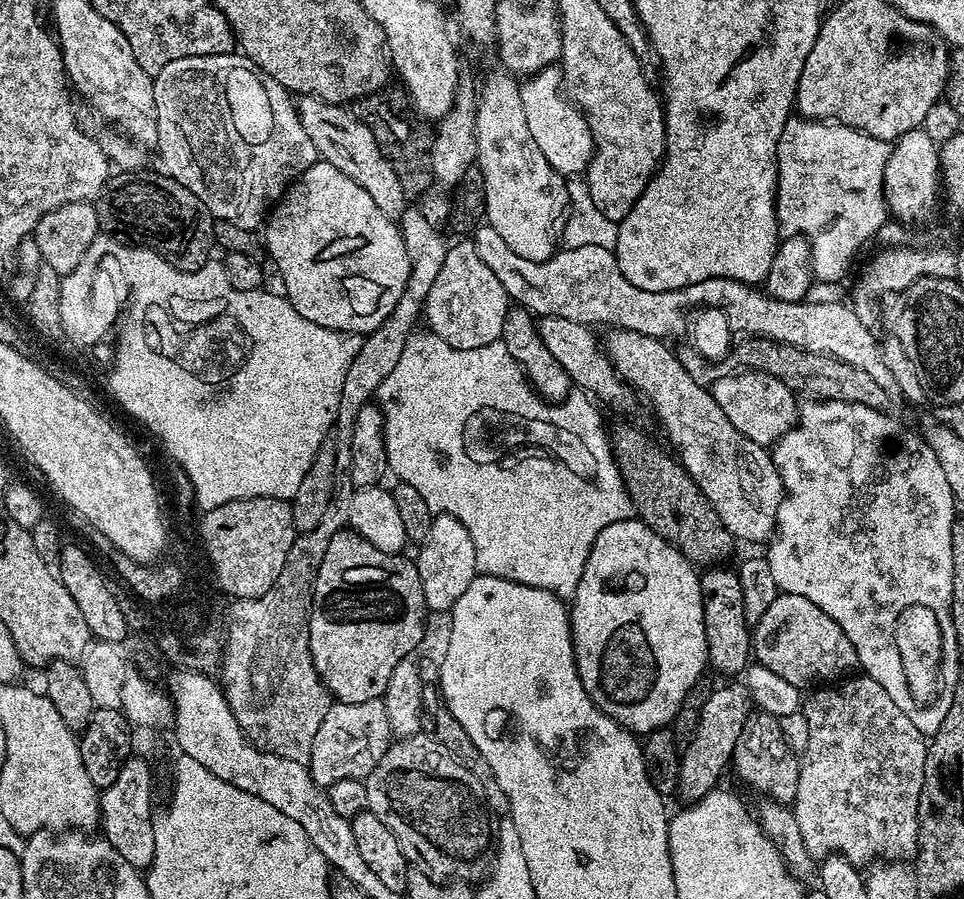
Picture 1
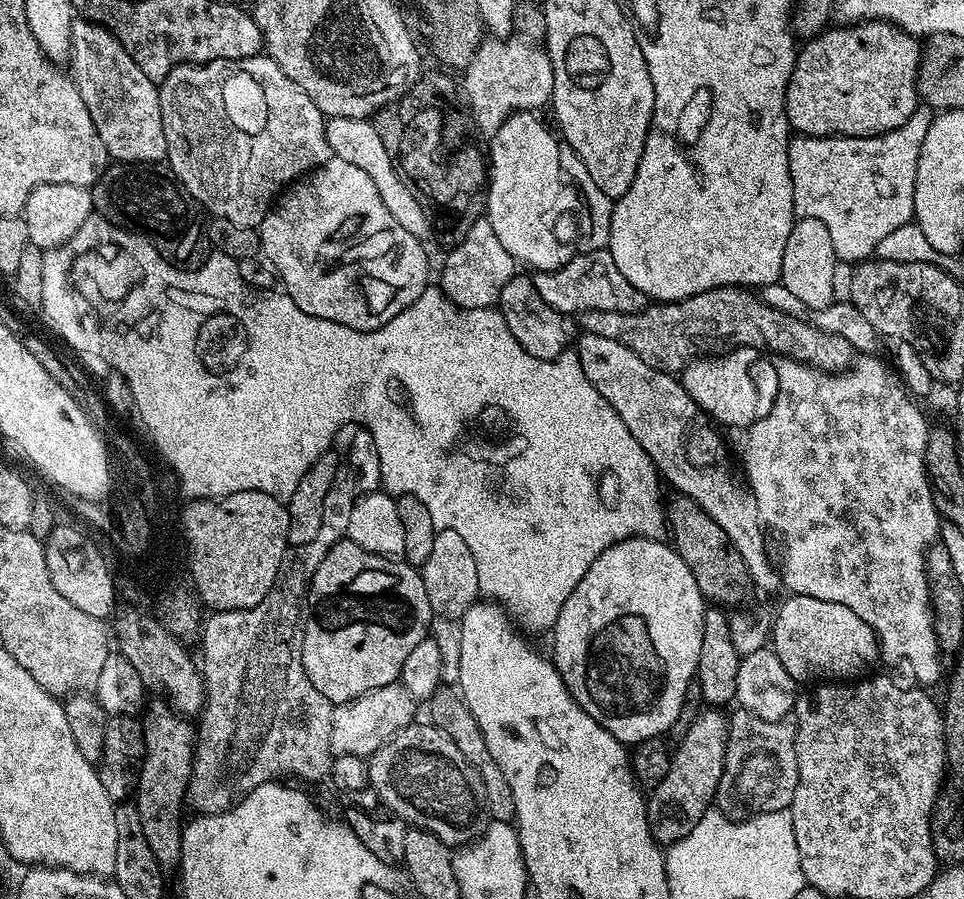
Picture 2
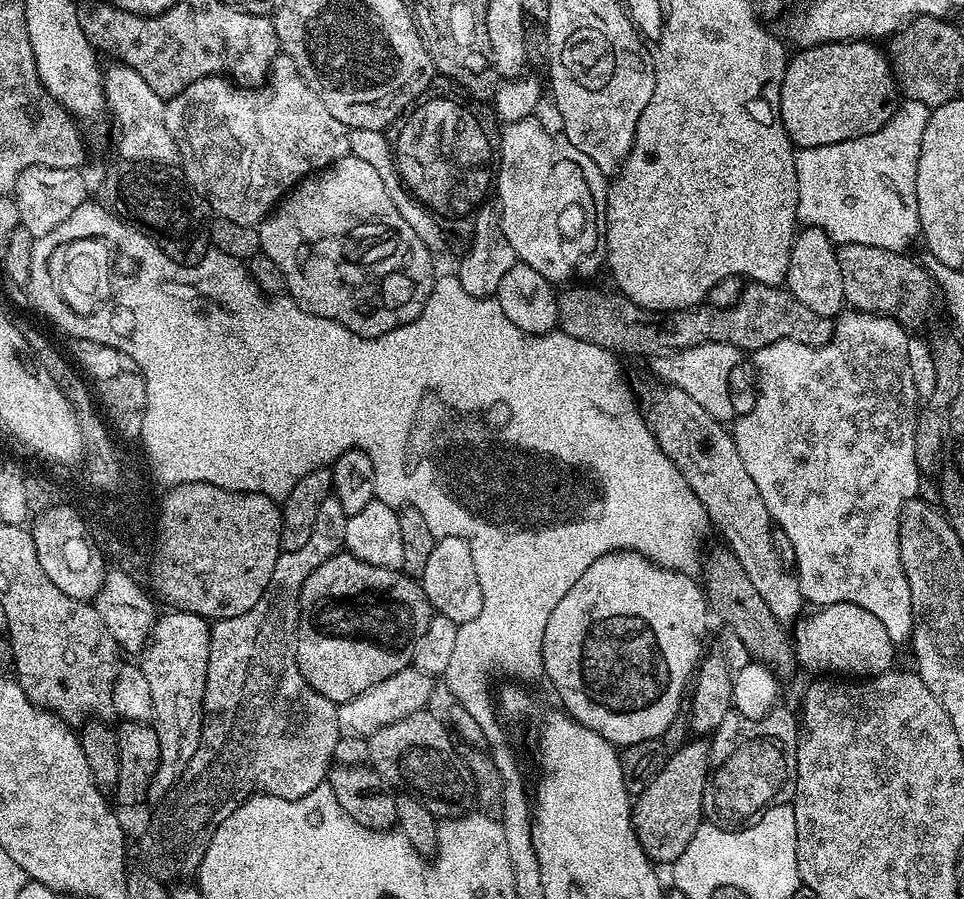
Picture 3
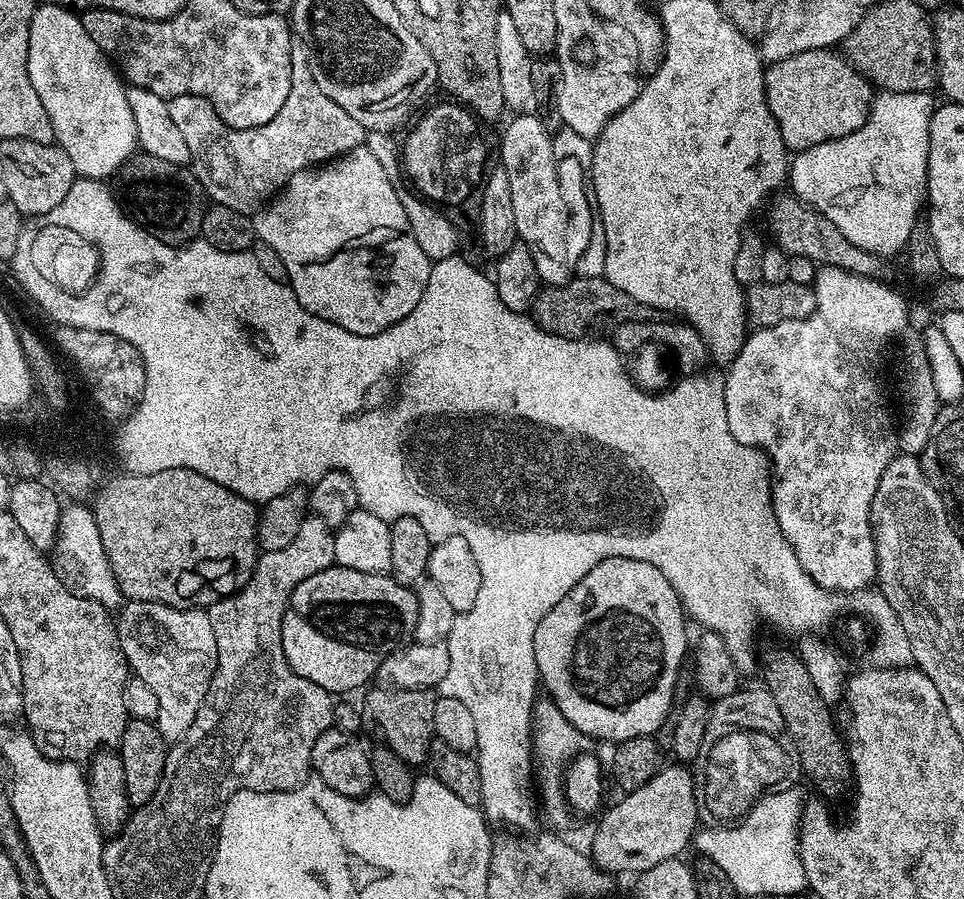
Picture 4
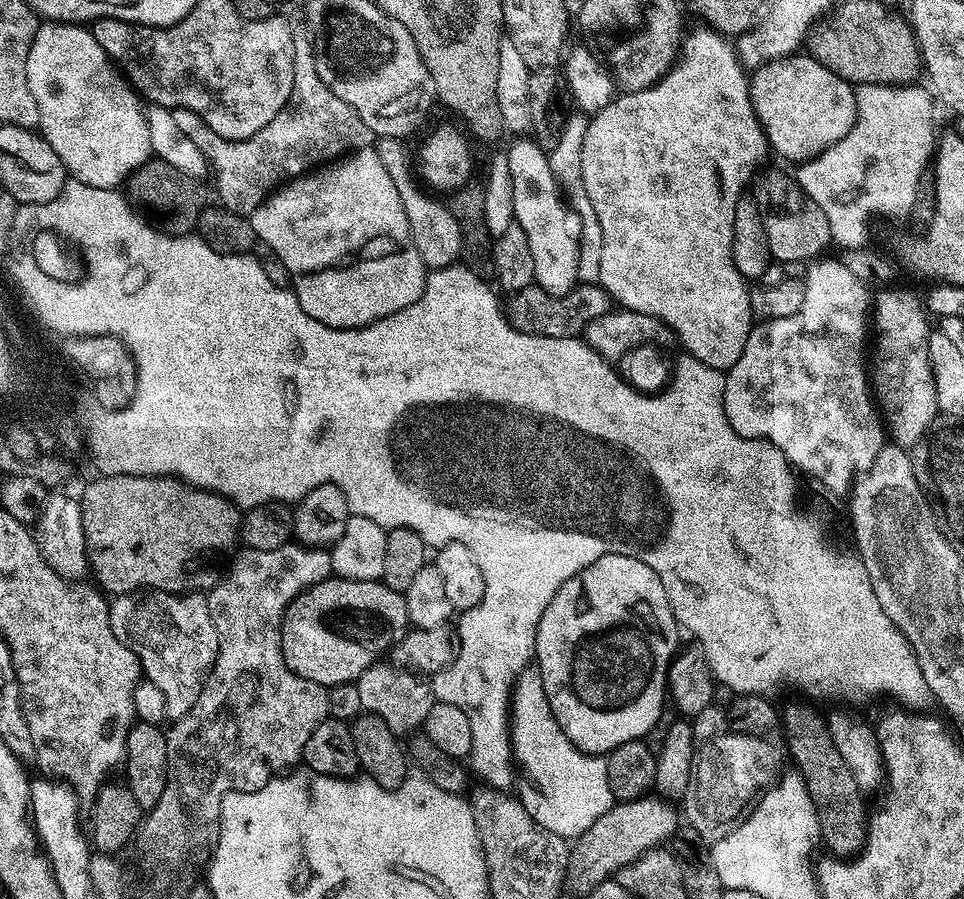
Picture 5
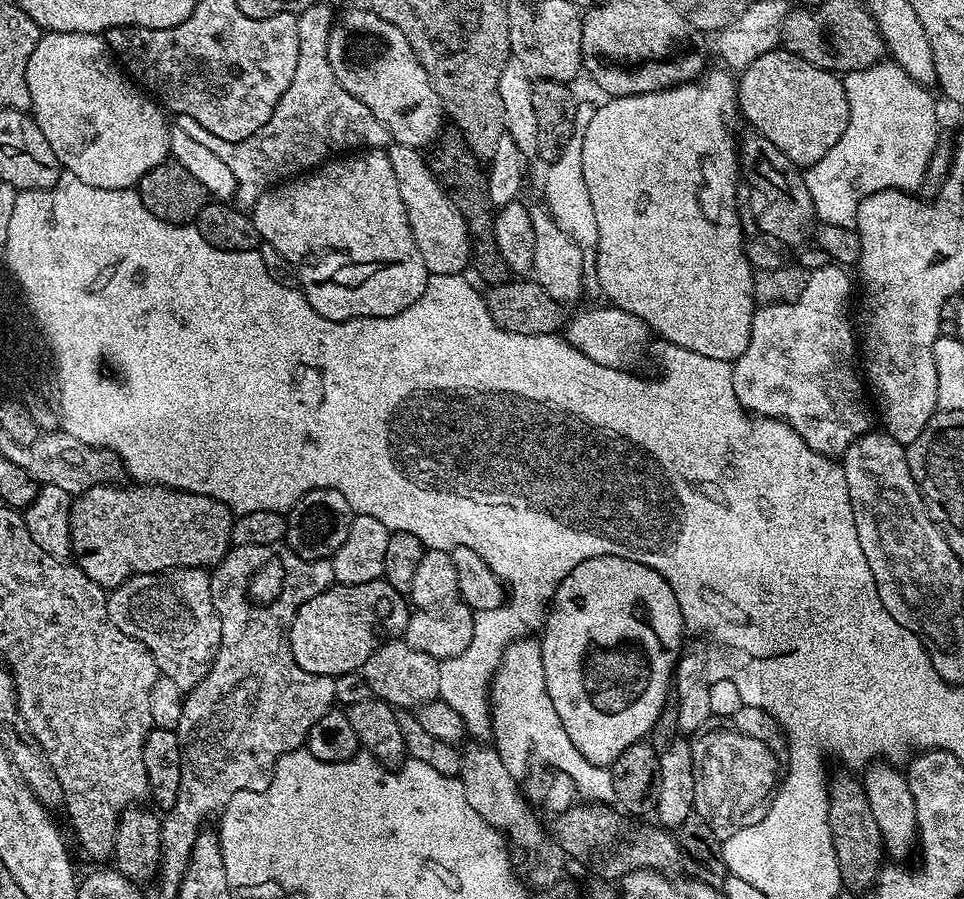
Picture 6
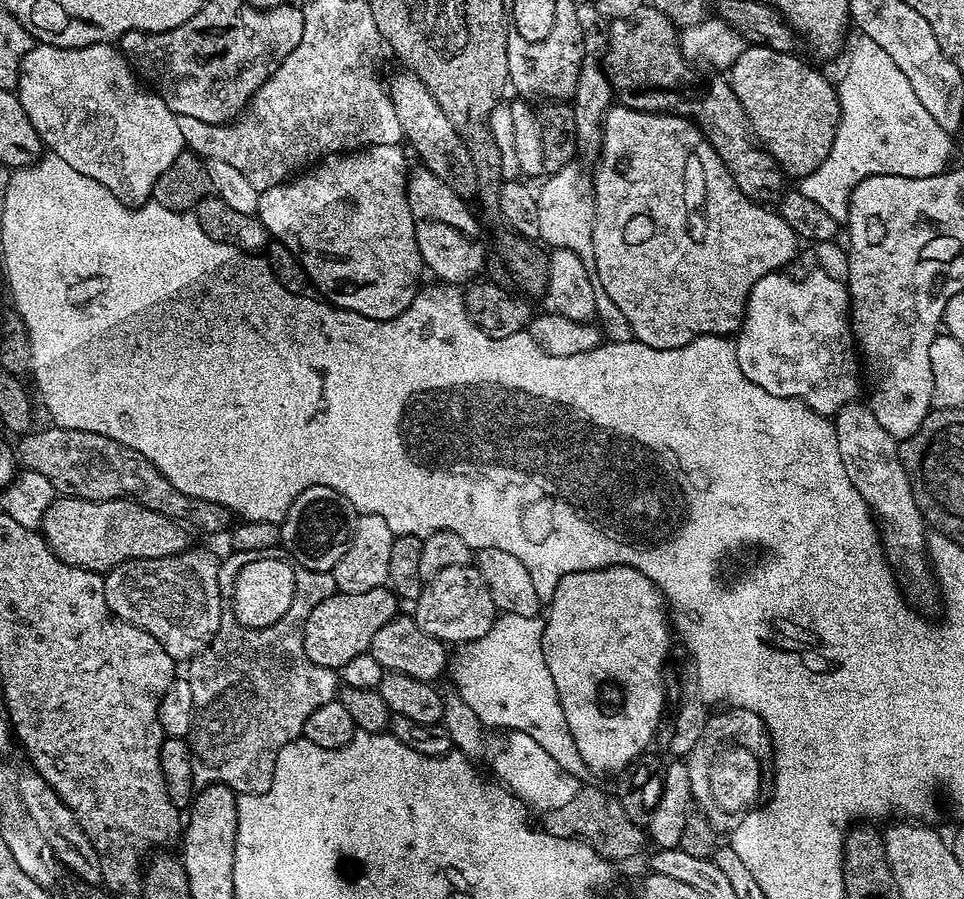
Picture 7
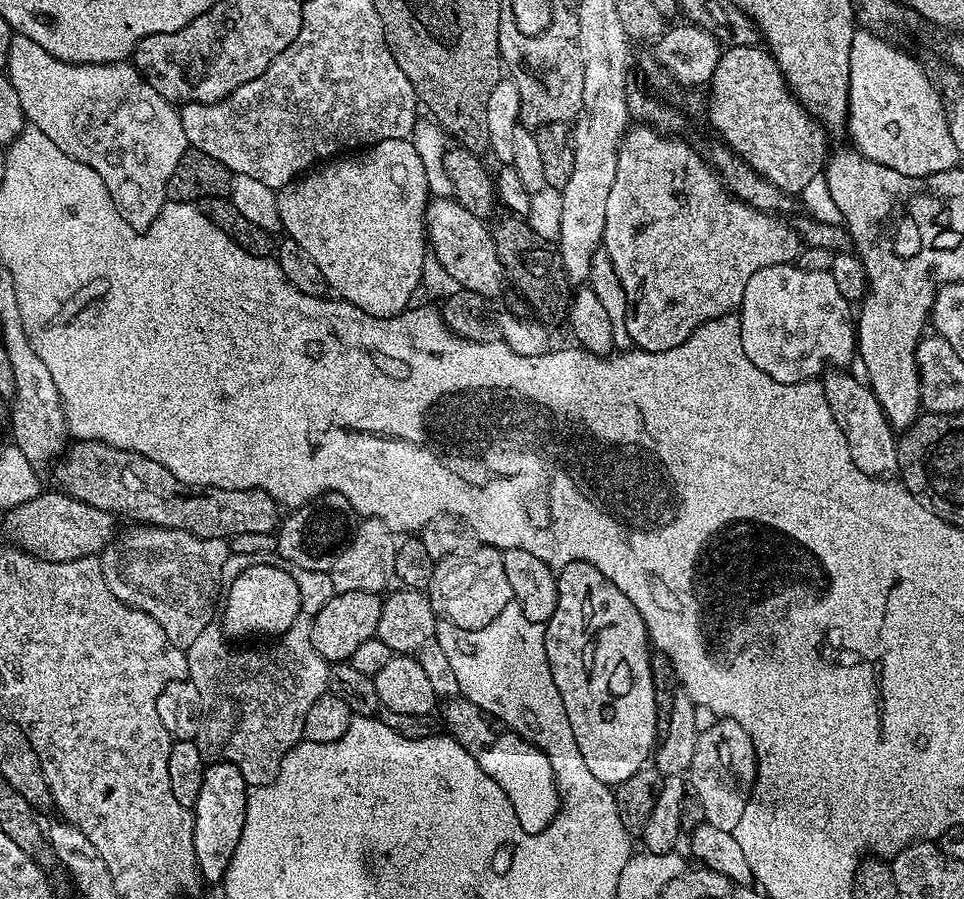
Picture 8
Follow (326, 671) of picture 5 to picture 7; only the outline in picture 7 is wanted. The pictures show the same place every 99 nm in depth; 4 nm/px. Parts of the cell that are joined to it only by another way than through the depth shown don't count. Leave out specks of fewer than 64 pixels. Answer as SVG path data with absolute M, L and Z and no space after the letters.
M385 586L374 590L362 590L362 594L346 594L336 592L326 602L318 602L314 610L310 610L310 618L306 618L304 627L304 649L306 658L323 668L339 670L350 662L350 658L358 658L358 654L369 651L374 642L374 634L386 626L398 615L398 597L391 587Z

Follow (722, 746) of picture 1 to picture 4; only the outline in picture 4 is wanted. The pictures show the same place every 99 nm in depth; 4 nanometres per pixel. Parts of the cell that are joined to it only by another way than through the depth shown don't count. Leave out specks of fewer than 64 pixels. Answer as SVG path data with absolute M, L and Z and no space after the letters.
M665 765L645 786L625 793L622 800L603 816L592 838L590 851L593 863L601 871L643 874L668 859L681 857L687 846L689 848L700 820L695 777L689 767L673 765Z

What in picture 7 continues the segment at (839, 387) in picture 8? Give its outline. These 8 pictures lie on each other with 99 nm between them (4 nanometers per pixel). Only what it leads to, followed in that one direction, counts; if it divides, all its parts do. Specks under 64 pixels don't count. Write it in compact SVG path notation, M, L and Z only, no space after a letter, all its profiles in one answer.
M853 402L842 406L834 417L838 454L842 454L842 466L846 466L846 474L850 478L850 482L854 482L854 490L858 490L858 494L862 494L862 498L872 510L873 517L878 521L878 535L882 541L884 555L893 573L902 581L902 592L909 605L916 610L932 608L935 604L937 607L938 588L934 583L934 572L930 567L930 557L926 551L926 535L924 536L926 521L916 504L908 475L900 461L898 441L890 434L886 434L886 430L882 430L882 425L878 423L878 418L874 418L869 405L860 403Z

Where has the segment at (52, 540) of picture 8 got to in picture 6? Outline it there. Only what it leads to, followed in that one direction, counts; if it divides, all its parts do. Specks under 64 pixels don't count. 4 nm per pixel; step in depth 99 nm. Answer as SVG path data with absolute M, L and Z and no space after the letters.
M141 483L139 486L132 486L136 488L120 487L116 484L99 484L94 486L90 490L77 495L71 501L68 510L68 534L70 539L72 539L71 551L73 553L84 552L84 561L82 561L84 573L86 578L90 578L98 587L111 590L118 587L122 582L126 582L132 576L150 574L151 572L168 572L171 568L202 568L211 570L228 553L228 549L233 547L231 542L231 526L233 524L234 513L222 502L218 502L214 498L206 498L202 494L183 492L177 488L166 488L158 484Z

